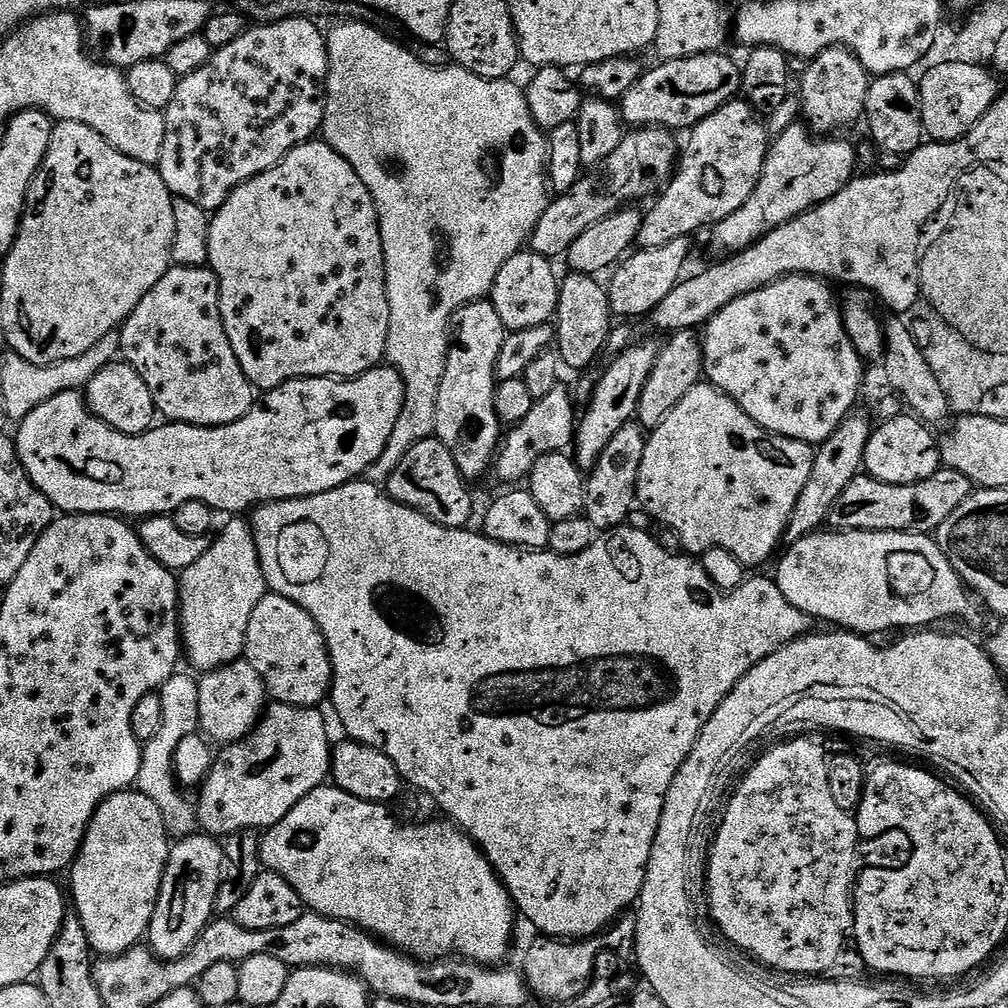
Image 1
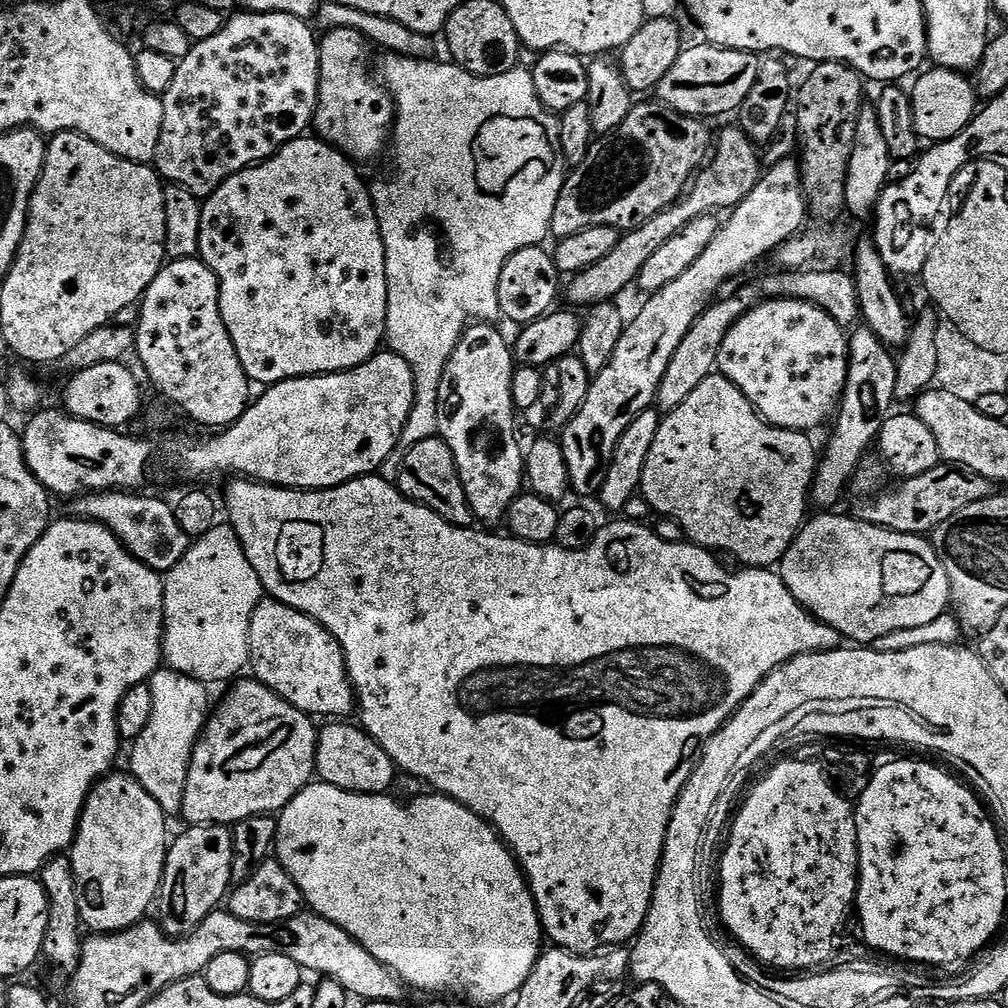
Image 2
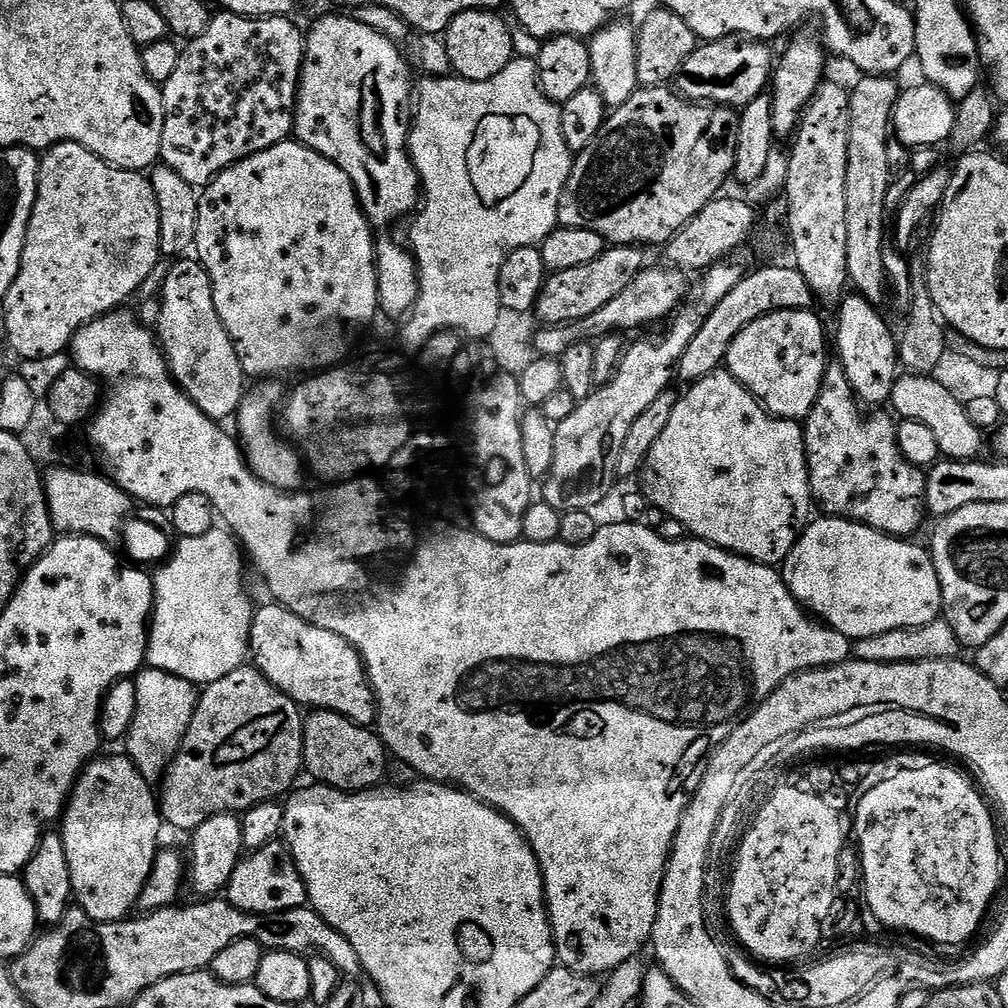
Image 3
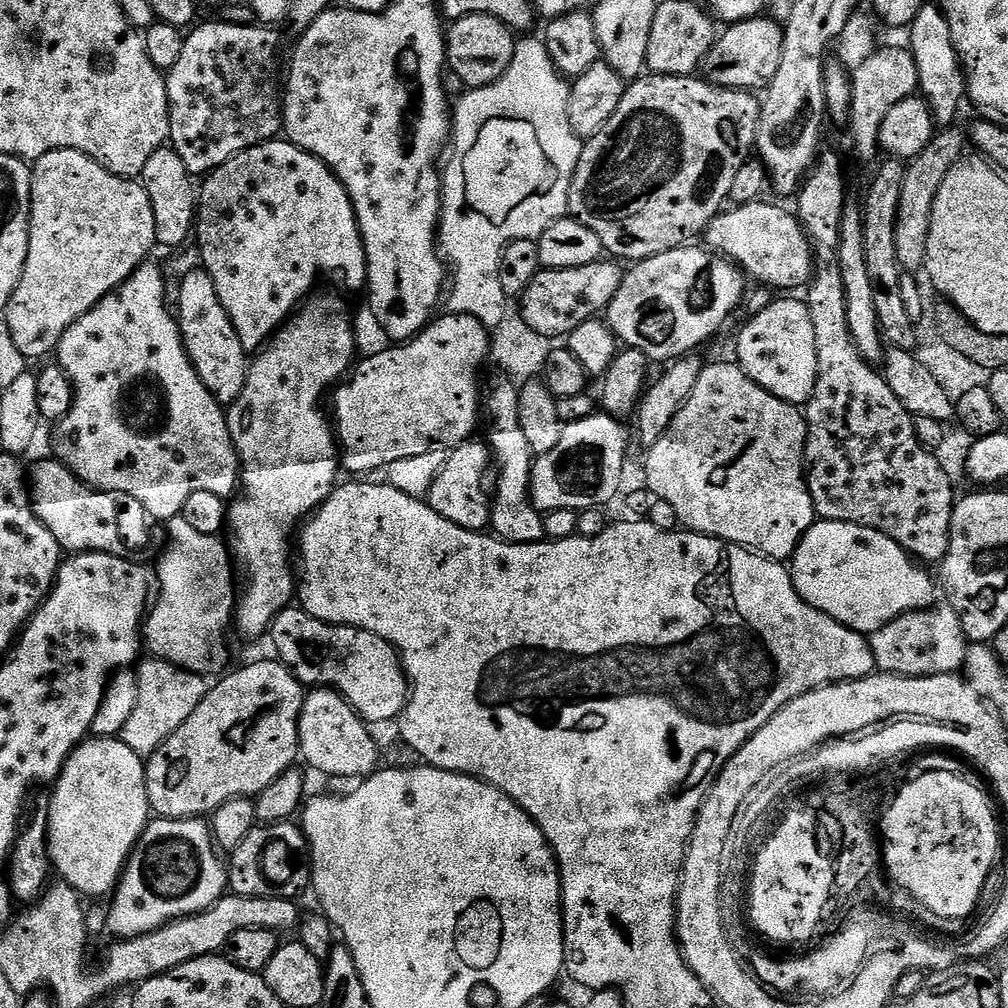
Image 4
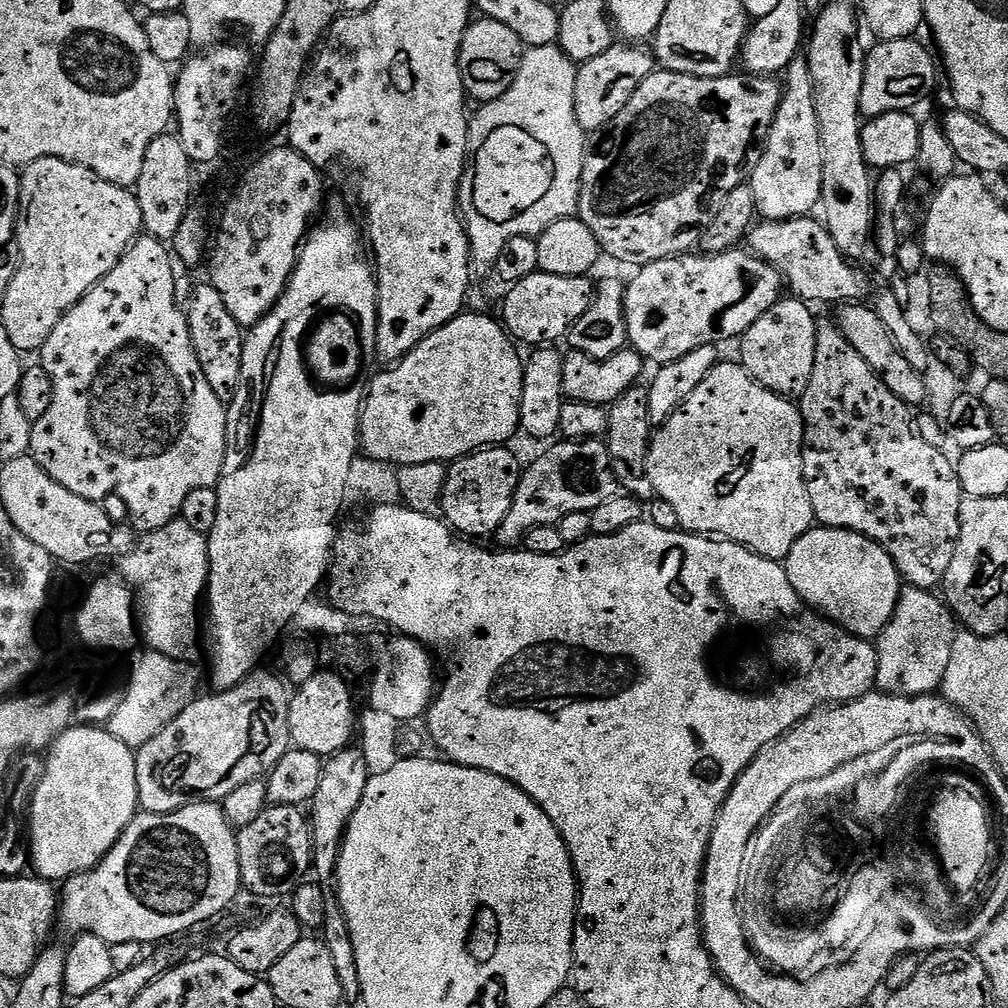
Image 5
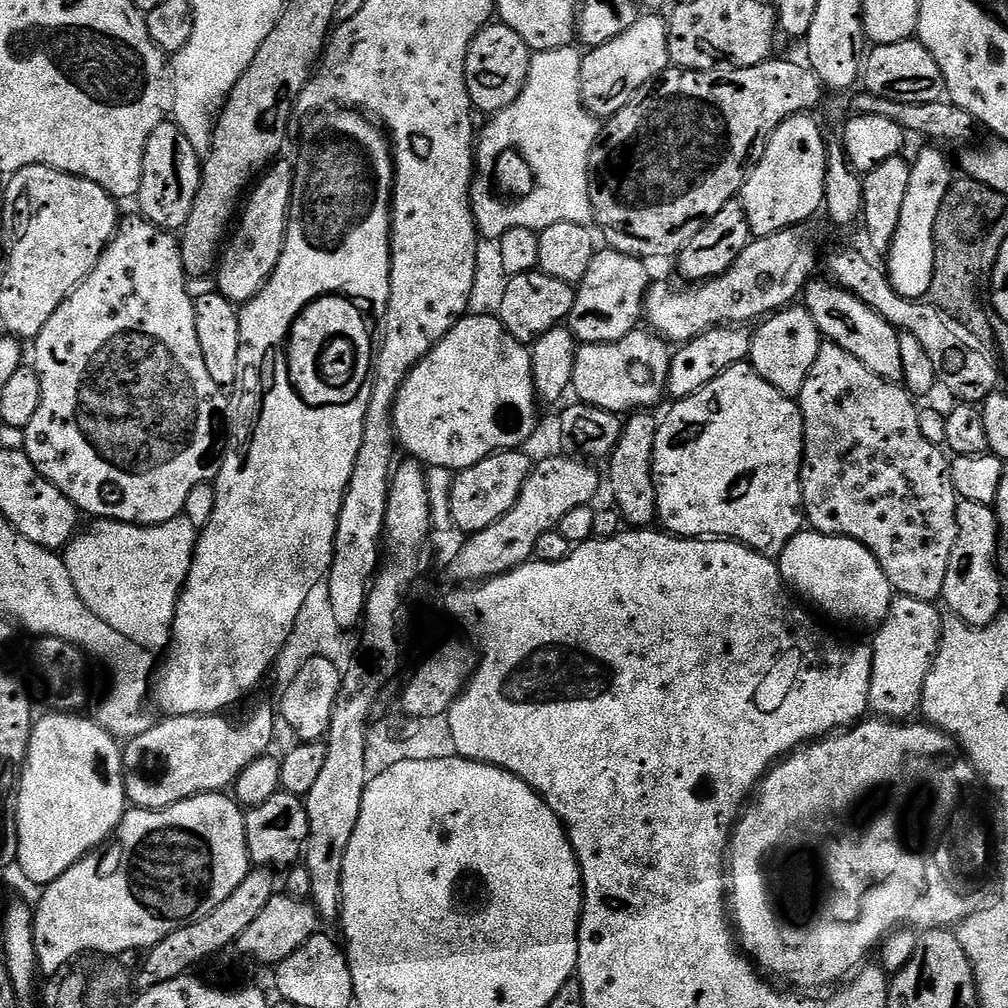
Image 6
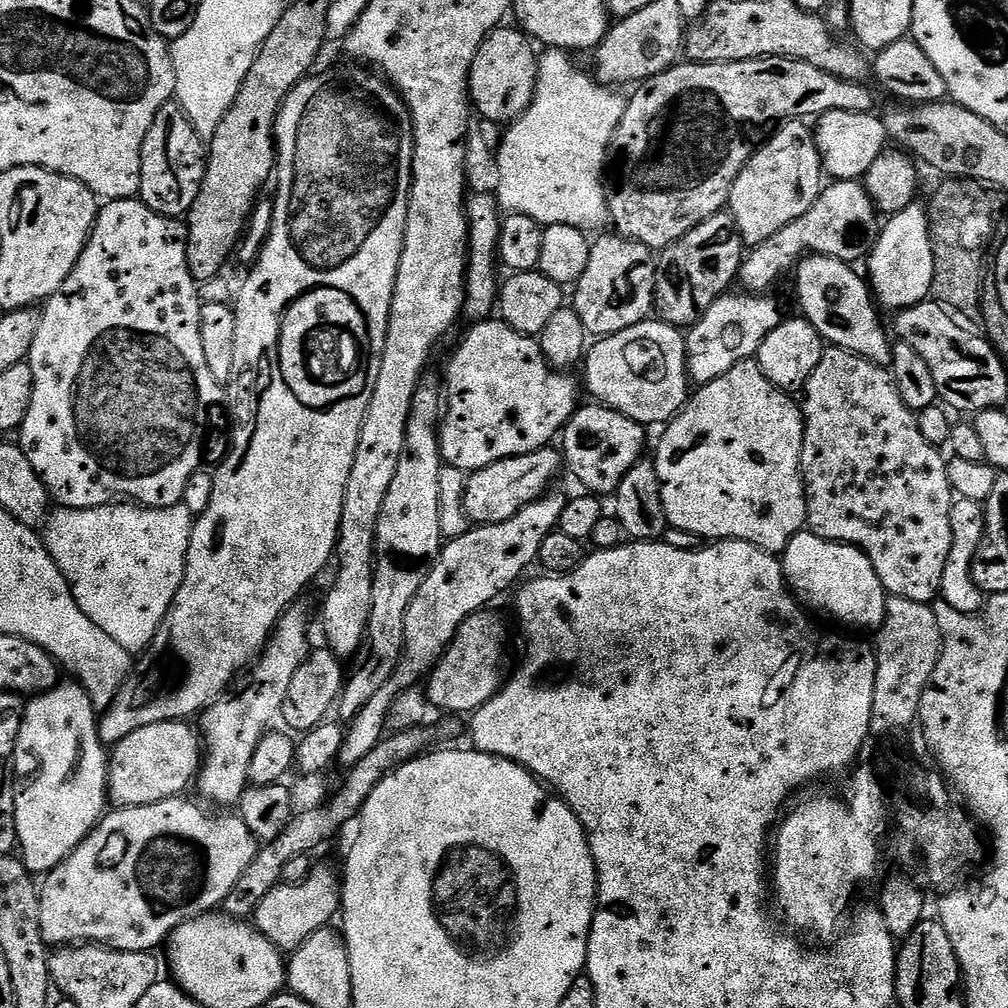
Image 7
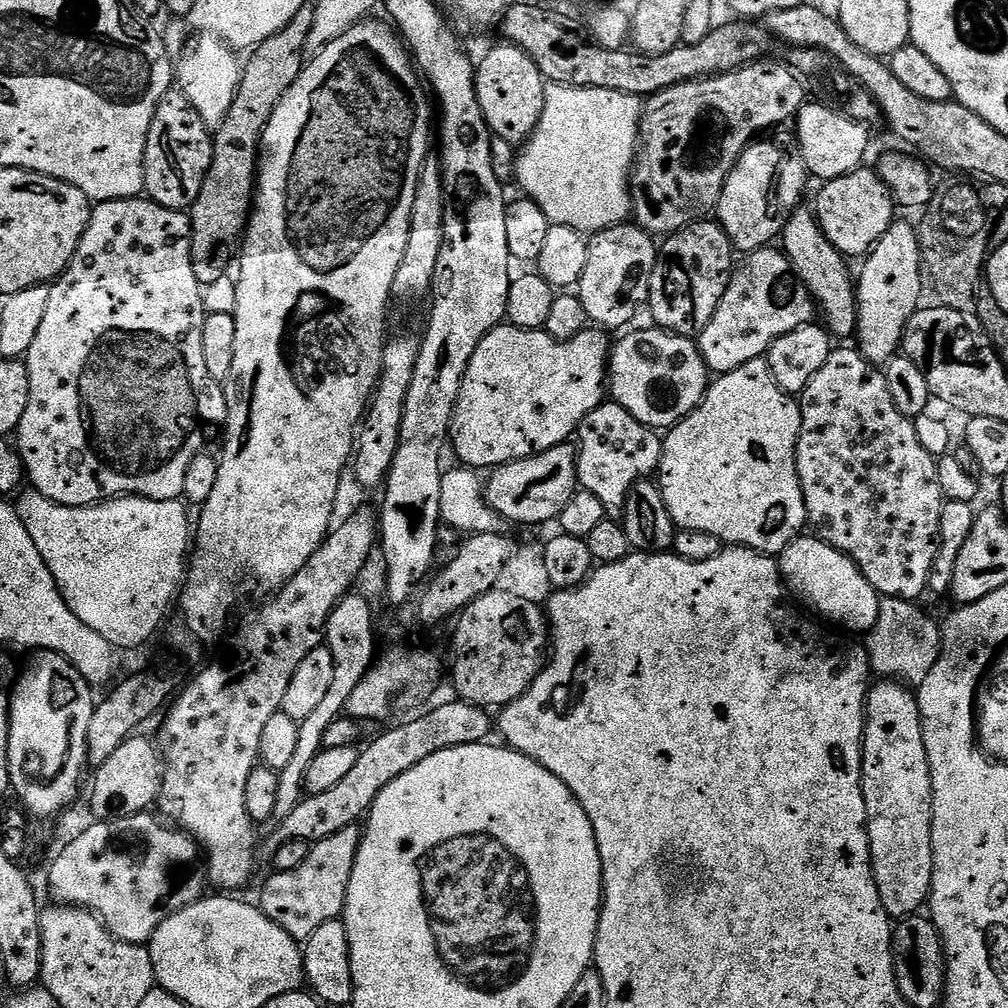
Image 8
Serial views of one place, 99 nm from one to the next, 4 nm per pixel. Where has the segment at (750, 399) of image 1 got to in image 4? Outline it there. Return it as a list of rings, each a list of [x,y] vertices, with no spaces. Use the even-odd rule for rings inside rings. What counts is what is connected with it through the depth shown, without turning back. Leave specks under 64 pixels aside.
[[[773,299],[766,310],[755,313],[751,317],[752,321],[740,332],[740,337],[736,340],[735,363],[740,369],[751,378],[762,390],[774,394],[780,400],[785,400],[787,404],[797,406],[807,405],[809,398],[814,394],[814,386],[818,378],[818,346],[814,332],[814,322],[810,316],[810,310],[803,299],[800,300],[780,300]]]

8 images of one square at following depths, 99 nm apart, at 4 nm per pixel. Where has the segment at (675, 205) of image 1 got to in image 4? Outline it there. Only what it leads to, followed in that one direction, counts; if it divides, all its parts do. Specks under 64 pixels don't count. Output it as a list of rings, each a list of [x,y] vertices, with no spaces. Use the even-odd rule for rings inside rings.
[[[604,258],[590,262],[590,266],[574,266],[574,270],[554,270],[553,268],[542,270],[534,278],[534,282],[530,282],[530,286],[524,291],[524,295],[519,301],[521,304],[518,315],[523,320],[523,327],[529,333],[537,332],[538,335],[569,336],[571,332],[578,330],[578,326],[582,326],[582,322],[597,319],[608,309],[611,300],[622,286],[625,273],[625,269],[619,263],[609,262]]]

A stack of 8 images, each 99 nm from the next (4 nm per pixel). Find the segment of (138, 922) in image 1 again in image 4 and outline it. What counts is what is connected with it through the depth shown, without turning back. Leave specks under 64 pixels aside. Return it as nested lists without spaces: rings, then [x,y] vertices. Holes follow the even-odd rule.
[[[88,738],[68,755],[68,761],[64,763],[64,768],[54,781],[54,787],[51,789],[51,791],[53,790],[52,801],[48,804],[48,844],[46,840],[46,854],[52,859],[55,875],[63,883],[70,885],[74,891],[79,892],[81,897],[111,897],[115,893],[116,885],[120,883],[120,875],[124,872],[124,864],[128,861],[132,847],[138,842],[138,838],[144,832],[144,828],[148,825],[150,819],[148,791],[146,790],[146,778],[144,777],[145,767],[146,764],[142,757],[134,750],[130,750],[130,746],[126,746],[123,739],[101,740],[99,738]]]

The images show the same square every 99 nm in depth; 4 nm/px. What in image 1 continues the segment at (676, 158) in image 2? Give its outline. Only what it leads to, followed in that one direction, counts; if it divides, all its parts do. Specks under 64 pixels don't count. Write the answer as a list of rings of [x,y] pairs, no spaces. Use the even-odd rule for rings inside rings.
[[[640,126],[629,131],[624,141],[618,146],[618,150],[614,150],[614,154],[610,154],[610,158],[606,158],[603,164],[599,165],[598,170],[593,171],[596,172],[593,176],[581,175],[580,180],[574,182],[574,186],[570,186],[570,190],[559,193],[548,203],[542,218],[538,218],[538,226],[534,226],[532,231],[531,251],[549,258],[563,257],[570,250],[574,238],[578,238],[582,230],[594,226],[594,222],[619,212],[625,206],[632,206],[640,202],[636,200],[646,199],[647,201],[655,197],[672,180],[672,174],[678,163],[678,144],[676,148],[676,140],[672,136],[675,135],[669,129],[659,126]]]

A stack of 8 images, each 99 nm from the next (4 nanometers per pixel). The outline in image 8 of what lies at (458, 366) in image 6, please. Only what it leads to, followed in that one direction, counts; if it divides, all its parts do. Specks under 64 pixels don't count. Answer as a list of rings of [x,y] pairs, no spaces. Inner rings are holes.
[[[507,322],[501,324],[499,328],[490,330],[486,334],[486,338],[482,338],[478,350],[474,350],[474,358],[470,358],[470,366],[466,366],[466,374],[462,378],[462,386],[458,394],[456,409],[452,415],[452,427],[450,429],[450,448],[455,459],[461,465],[469,468],[495,470],[500,465],[508,464],[512,460],[525,460],[528,456],[535,456],[538,452],[545,452],[559,444],[569,443],[575,437],[580,424],[586,418],[586,414],[590,414],[590,410],[594,410],[599,404],[605,403],[610,359],[610,339],[608,340],[608,336],[607,331],[597,330],[592,326],[585,328],[584,331],[579,332],[577,336],[572,336],[569,340],[556,340],[546,331],[535,328],[515,328],[513,324]]]

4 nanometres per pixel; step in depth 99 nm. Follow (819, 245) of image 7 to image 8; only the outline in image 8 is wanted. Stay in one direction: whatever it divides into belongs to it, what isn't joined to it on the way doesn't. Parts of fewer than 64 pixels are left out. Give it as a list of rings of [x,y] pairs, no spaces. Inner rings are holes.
[[[861,166],[842,178],[827,181],[821,188],[824,189],[816,196],[814,211],[816,221],[822,226],[826,238],[834,245],[836,251],[845,258],[851,258],[851,256],[867,257],[869,251],[875,248],[882,238],[882,234],[886,234],[888,227],[894,223],[894,216],[892,216],[892,208],[894,209],[893,197],[882,178],[871,167],[868,169],[868,166]]]

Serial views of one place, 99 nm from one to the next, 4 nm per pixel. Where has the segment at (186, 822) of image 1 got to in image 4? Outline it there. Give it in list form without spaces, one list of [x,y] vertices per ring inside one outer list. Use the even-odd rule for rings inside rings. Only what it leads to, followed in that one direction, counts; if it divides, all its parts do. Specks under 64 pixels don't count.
[[[147,659],[139,661],[136,672],[138,706],[134,706],[130,722],[122,726],[124,744],[142,758],[153,756],[166,742],[166,738],[170,738],[170,734],[174,734],[174,730],[178,730],[178,726],[182,726],[182,722],[194,714],[194,710],[198,710],[210,687],[209,681],[197,672],[187,672],[165,660]]]

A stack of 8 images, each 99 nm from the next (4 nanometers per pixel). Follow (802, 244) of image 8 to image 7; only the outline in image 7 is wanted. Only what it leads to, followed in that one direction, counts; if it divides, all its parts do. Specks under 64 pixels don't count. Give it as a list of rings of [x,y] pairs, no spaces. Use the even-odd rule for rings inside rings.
[[[808,254],[801,259],[794,269],[794,277],[803,319],[808,320],[829,345],[844,348],[875,364],[887,365],[893,345],[888,342],[888,332],[880,321],[881,313],[867,279],[852,268],[855,267],[849,261],[829,256]]]

